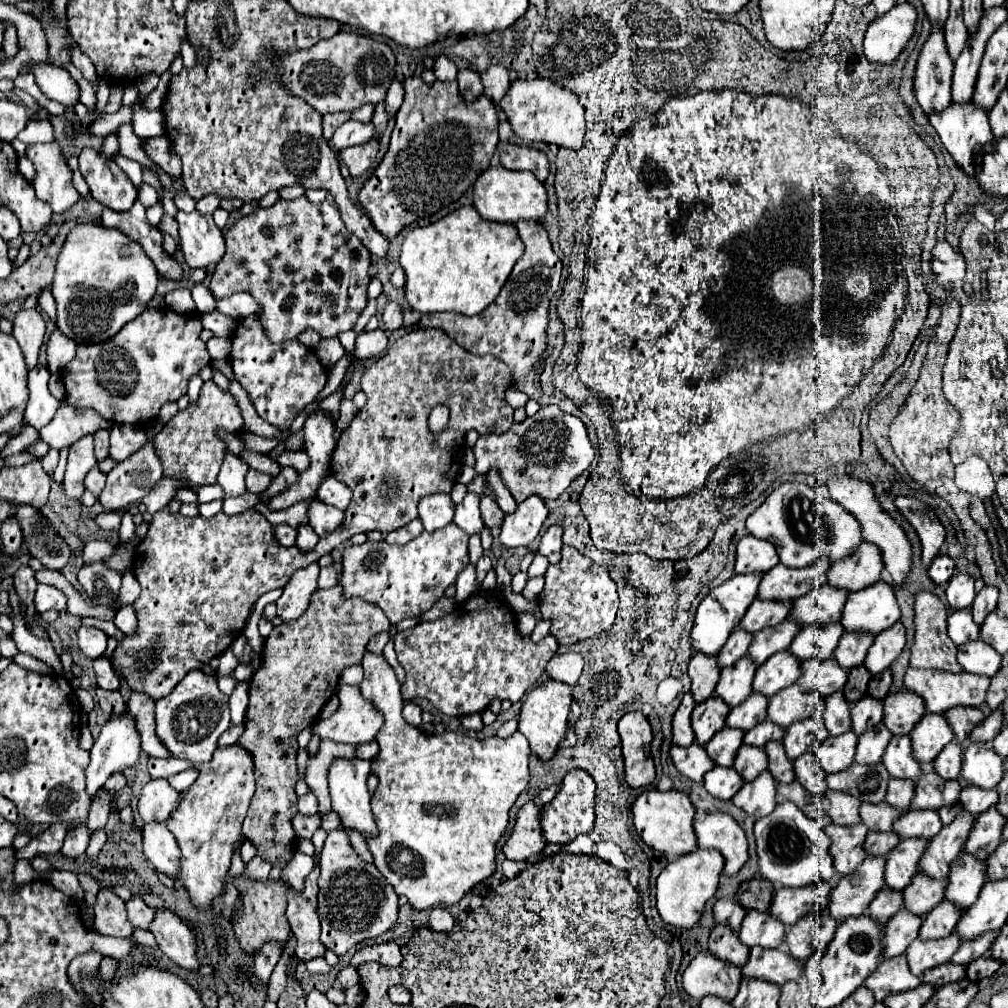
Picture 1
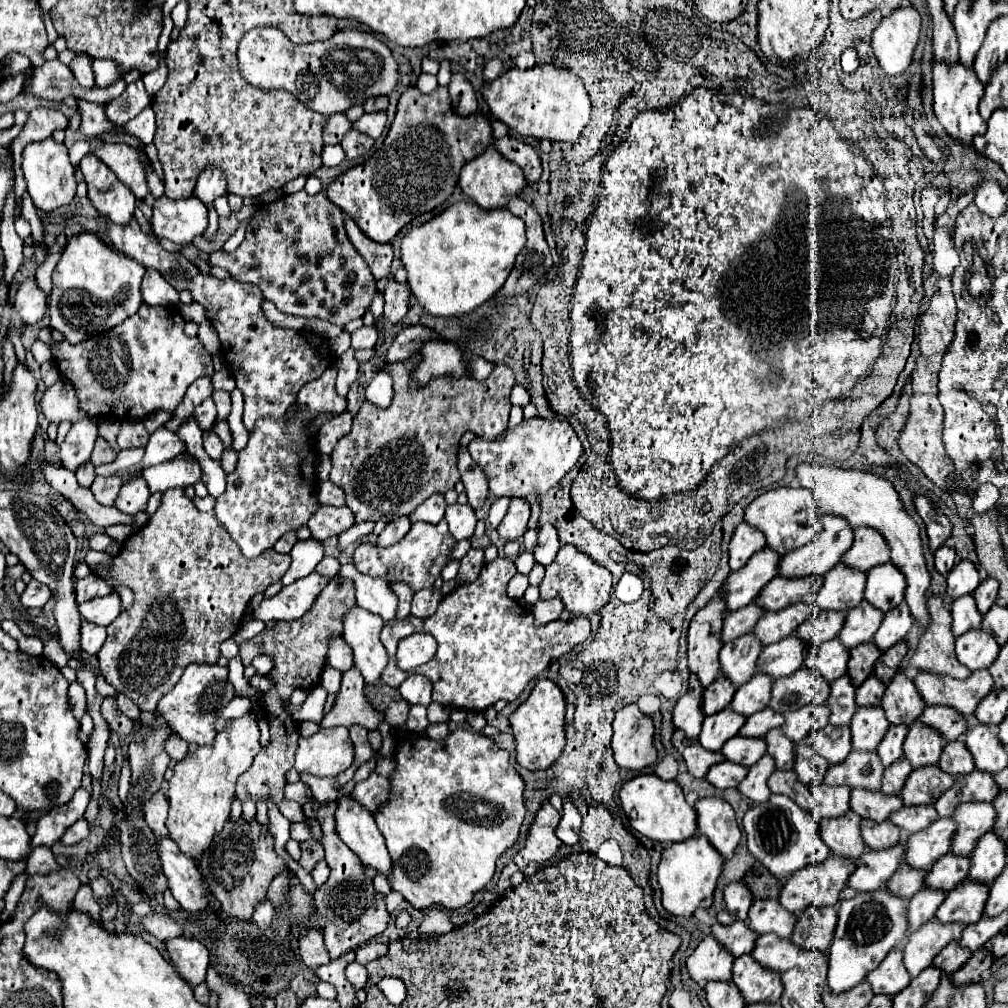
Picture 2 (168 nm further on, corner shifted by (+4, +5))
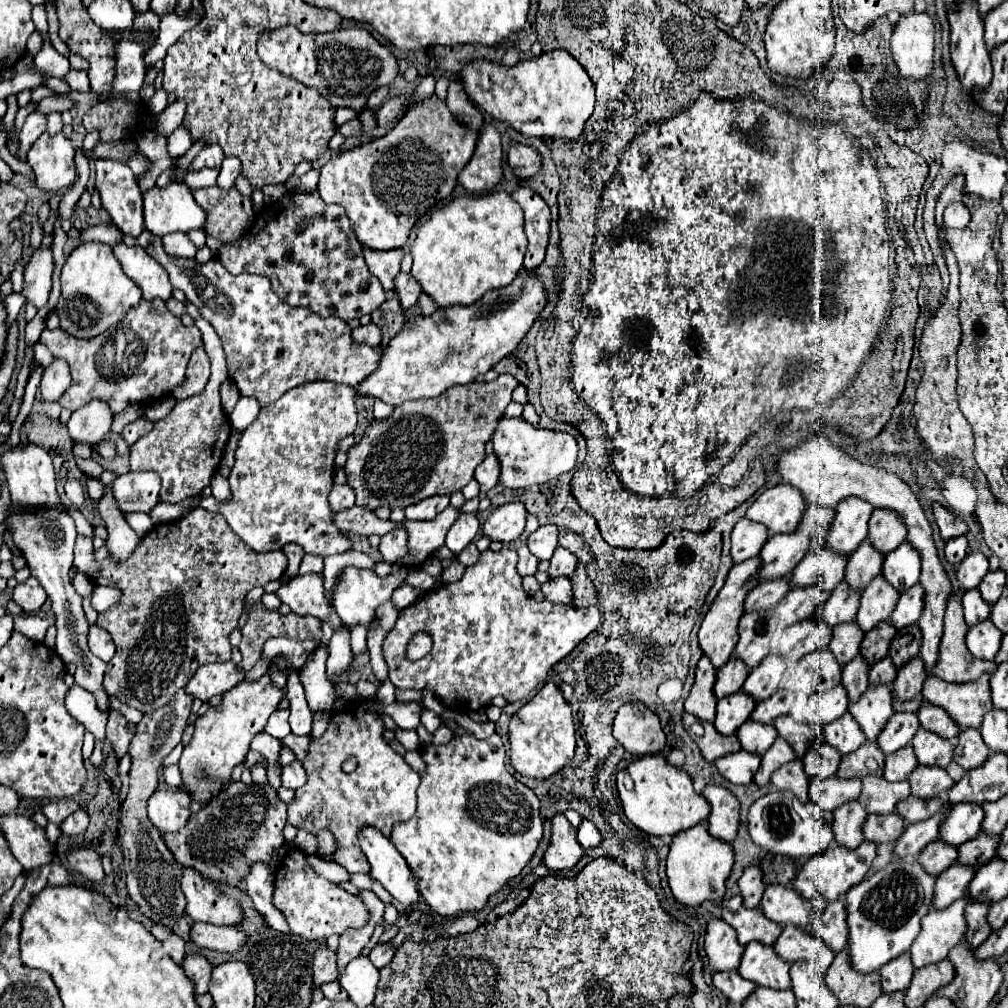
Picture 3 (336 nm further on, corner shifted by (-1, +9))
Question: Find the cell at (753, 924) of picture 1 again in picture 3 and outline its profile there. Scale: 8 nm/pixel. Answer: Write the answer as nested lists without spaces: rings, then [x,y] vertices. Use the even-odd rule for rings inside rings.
[[[767,886],[763,900],[761,900],[761,910],[769,920],[773,920],[781,926],[793,924],[793,926],[805,928],[809,924],[811,902],[807,902],[799,894],[795,894],[793,888]]]

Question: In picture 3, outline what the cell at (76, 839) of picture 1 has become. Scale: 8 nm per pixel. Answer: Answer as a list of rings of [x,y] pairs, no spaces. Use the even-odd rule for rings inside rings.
[[[77,810],[75,814],[71,814],[63,824],[61,824],[61,832],[65,836],[79,836],[87,830],[89,826],[89,816],[85,810]]]

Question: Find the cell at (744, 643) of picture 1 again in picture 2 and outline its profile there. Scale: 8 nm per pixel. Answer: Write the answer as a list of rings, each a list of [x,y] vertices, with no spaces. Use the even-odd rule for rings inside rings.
[[[754,602],[748,604],[748,606],[742,606],[742,608],[738,608],[738,610],[730,612],[730,614],[726,614],[722,640],[730,642],[730,640],[734,640],[734,638],[738,638],[742,634],[752,632],[762,614],[764,614],[764,608],[758,606],[758,604],[754,606]]]

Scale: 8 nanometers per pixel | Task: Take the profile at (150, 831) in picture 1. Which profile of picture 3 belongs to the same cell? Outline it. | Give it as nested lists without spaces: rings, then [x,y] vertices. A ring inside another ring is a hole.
[[[183,868],[181,890],[187,898],[187,916],[195,922],[217,926],[235,926],[241,922],[241,908],[235,898],[223,894],[219,886],[209,884],[197,870]]]

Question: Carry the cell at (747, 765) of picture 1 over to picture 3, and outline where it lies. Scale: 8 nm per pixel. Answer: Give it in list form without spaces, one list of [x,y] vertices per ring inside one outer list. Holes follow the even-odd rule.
[[[747,720],[739,730],[737,730],[737,738],[741,742],[741,748],[751,752],[751,754],[757,754],[757,756],[763,756],[769,746],[775,742],[777,738],[777,730],[773,724],[759,724],[759,722],[753,722],[753,720]]]

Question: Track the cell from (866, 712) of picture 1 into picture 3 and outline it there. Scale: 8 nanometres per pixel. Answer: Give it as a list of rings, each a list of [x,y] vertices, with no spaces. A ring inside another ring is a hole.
[[[883,658],[875,666],[871,666],[871,670],[869,670],[869,684],[873,684],[873,686],[877,686],[877,684],[889,686],[895,680],[895,674],[897,674],[897,670],[895,670],[893,662],[889,658]]]

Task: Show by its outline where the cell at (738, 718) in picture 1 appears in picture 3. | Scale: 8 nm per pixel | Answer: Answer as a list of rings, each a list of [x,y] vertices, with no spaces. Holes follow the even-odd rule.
[[[769,654],[757,668],[749,672],[741,690],[749,694],[755,702],[761,702],[777,692],[777,684],[783,672],[785,672],[785,662],[779,656]]]

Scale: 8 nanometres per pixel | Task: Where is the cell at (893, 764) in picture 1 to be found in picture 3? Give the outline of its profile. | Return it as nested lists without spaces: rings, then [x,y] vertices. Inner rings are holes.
[[[893,714],[877,738],[883,754],[893,754],[899,748],[905,748],[915,732],[919,730],[917,714]]]

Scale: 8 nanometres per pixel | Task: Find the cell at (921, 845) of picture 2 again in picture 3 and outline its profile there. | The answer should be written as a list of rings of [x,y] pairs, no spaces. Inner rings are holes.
[[[951,804],[943,824],[939,824],[937,840],[947,842],[949,846],[961,846],[981,832],[981,820],[983,810],[979,804]]]

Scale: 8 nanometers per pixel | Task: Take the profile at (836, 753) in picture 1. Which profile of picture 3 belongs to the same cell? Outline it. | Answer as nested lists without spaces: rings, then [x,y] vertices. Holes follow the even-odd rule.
[[[845,712],[841,718],[825,726],[825,742],[829,746],[835,746],[839,754],[851,754],[865,742],[865,736],[853,716]]]

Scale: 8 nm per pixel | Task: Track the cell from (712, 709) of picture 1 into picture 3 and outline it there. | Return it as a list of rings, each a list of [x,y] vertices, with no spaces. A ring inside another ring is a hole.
[[[731,656],[729,662],[723,668],[717,670],[717,680],[715,680],[715,686],[713,686],[715,698],[725,698],[729,694],[739,692],[747,674],[749,674],[747,666],[741,660],[737,660],[735,656]]]

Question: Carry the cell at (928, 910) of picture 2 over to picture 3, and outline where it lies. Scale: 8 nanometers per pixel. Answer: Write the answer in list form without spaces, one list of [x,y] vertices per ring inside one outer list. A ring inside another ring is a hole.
[[[953,864],[943,874],[939,874],[937,882],[935,882],[933,908],[943,910],[949,904],[953,904],[955,900],[965,898],[967,896],[967,886],[973,878],[973,872],[975,872],[975,868],[971,868],[971,866]]]

